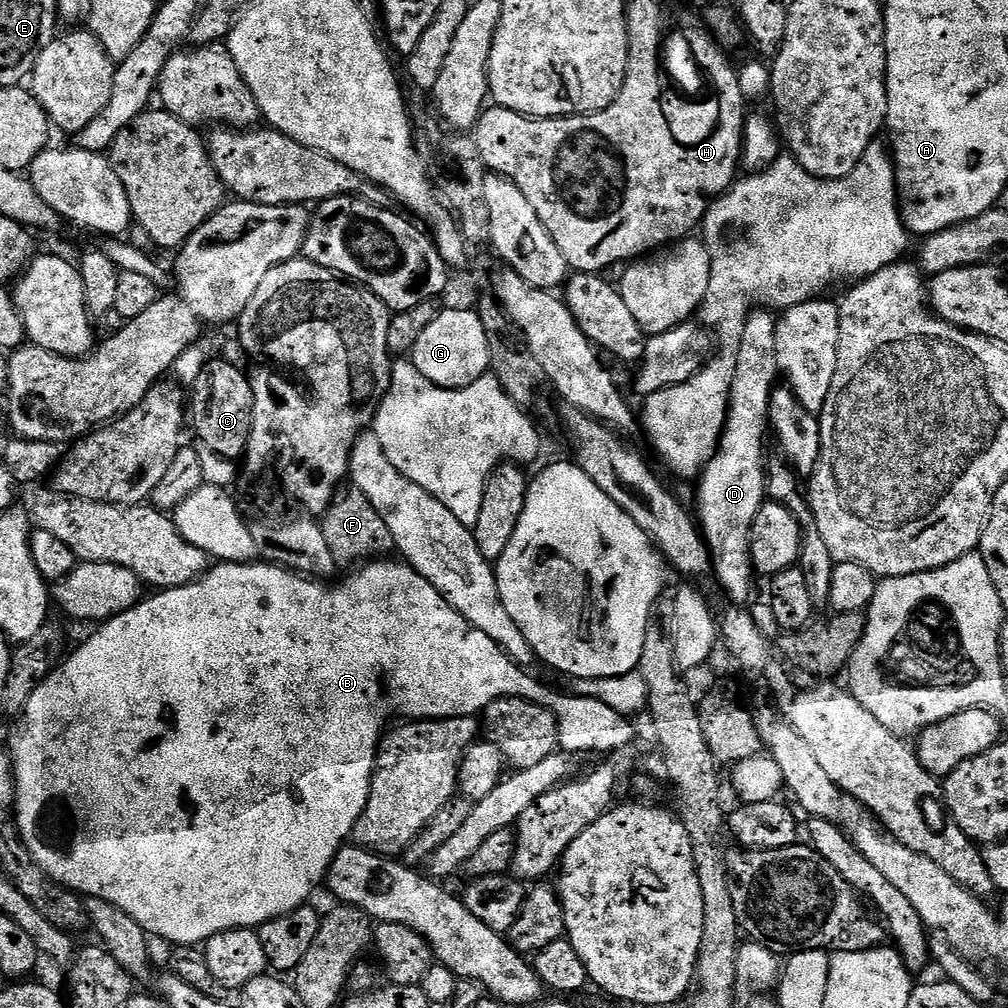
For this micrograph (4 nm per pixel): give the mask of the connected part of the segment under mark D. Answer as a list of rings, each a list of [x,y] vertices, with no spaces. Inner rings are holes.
[[[753,310],[736,355],[734,382],[728,399],[728,417],[720,435],[720,445],[712,460],[702,469],[696,492],[694,516],[707,545],[716,580],[736,606],[752,592],[752,555],[750,538],[754,518],[766,503],[768,494],[768,464],[764,460],[764,443],[770,440],[768,407],[770,394],[778,380],[777,317],[768,310]]]

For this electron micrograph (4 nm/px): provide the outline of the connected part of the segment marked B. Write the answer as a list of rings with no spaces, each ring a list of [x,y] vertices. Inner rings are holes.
[[[377,558],[371,562],[365,563],[353,576],[348,576],[344,584],[332,584],[321,582],[316,578],[309,578],[301,573],[293,572],[287,568],[280,568],[276,564],[267,562],[253,562],[250,564],[225,564],[217,563],[209,567],[200,579],[195,580],[193,584],[186,585],[185,588],[165,588],[157,591],[156,596],[149,595],[140,601],[130,610],[115,616],[113,620],[103,621],[100,628],[76,653],[69,655],[59,666],[52,669],[52,673],[40,683],[30,694],[23,712],[19,713],[16,729],[12,732],[12,744],[10,743],[10,755],[14,765],[14,775],[16,777],[16,799],[14,801],[14,815],[16,824],[20,827],[20,837],[23,838],[24,845],[30,850],[34,862],[45,874],[54,882],[69,888],[71,892],[79,894],[81,897],[102,898],[106,902],[114,902],[138,926],[142,926],[149,937],[156,938],[161,936],[164,940],[169,940],[172,946],[200,946],[205,940],[209,940],[214,934],[234,930],[235,928],[254,928],[259,929],[261,924],[267,920],[278,918],[290,910],[299,908],[300,905],[309,903],[312,891],[316,888],[316,883],[323,881],[328,875],[328,867],[332,864],[332,859],[341,848],[345,847],[346,841],[352,835],[352,828],[358,822],[362,810],[366,806],[366,798],[370,794],[372,785],[372,773],[376,770],[376,749],[380,747],[382,733],[385,731],[384,723],[388,720],[388,712],[401,712],[404,718],[409,721],[414,720],[445,720],[451,716],[476,716],[483,713],[484,709],[503,696],[522,696],[529,697],[530,690],[534,684],[528,680],[529,673],[520,665],[514,663],[493,640],[486,638],[482,630],[474,630],[466,618],[462,618],[406,562],[395,564],[392,558]]]

